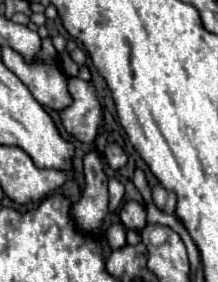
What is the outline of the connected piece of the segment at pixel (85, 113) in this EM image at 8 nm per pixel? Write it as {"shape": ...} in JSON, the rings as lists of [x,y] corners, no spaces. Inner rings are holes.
{"shape":[[[68,77],[68,91],[72,97],[70,107],[62,109],[60,121],[68,135],[82,143],[94,143],[98,135],[102,107],[96,99],[96,91],[88,81]]]}

